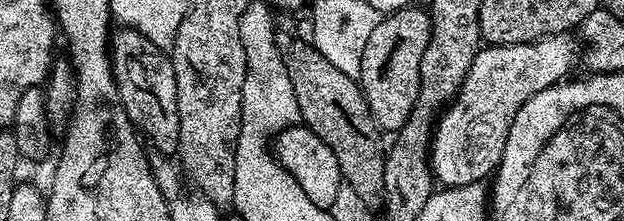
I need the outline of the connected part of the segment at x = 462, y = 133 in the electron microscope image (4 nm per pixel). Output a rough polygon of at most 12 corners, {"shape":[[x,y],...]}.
{"shape":[[566,33],[478,50],[434,126],[440,186],[496,172],[519,109],[562,82]]}

